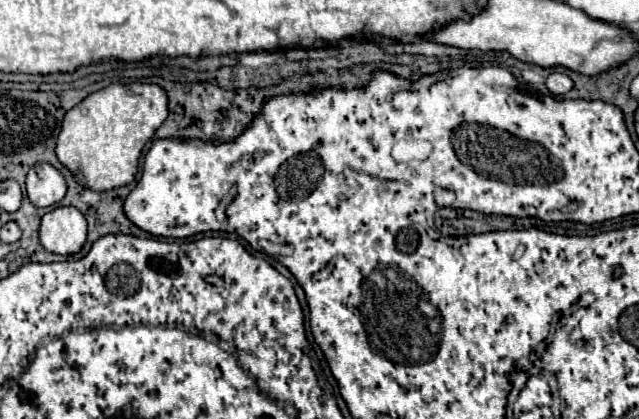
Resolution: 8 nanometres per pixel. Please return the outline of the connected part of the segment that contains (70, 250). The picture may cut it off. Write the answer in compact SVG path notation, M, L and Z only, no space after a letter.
M58 206L42 216L40 242L54 254L76 254L86 244L86 218L72 206Z

